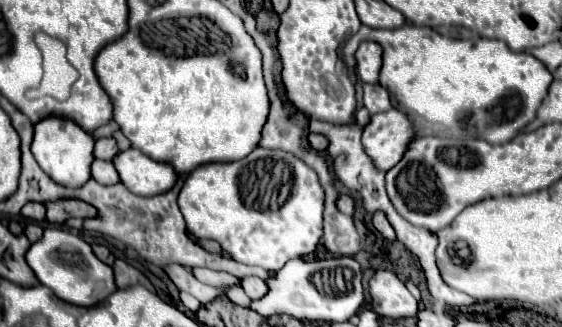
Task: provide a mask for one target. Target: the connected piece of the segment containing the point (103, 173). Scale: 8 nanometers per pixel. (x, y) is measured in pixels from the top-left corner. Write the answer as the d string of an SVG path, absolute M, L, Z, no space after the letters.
M95 160L93 166L91 166L91 174L93 174L93 180L97 180L99 184L119 184L119 176L117 176L117 170L113 166L113 162L105 162L105 160Z

